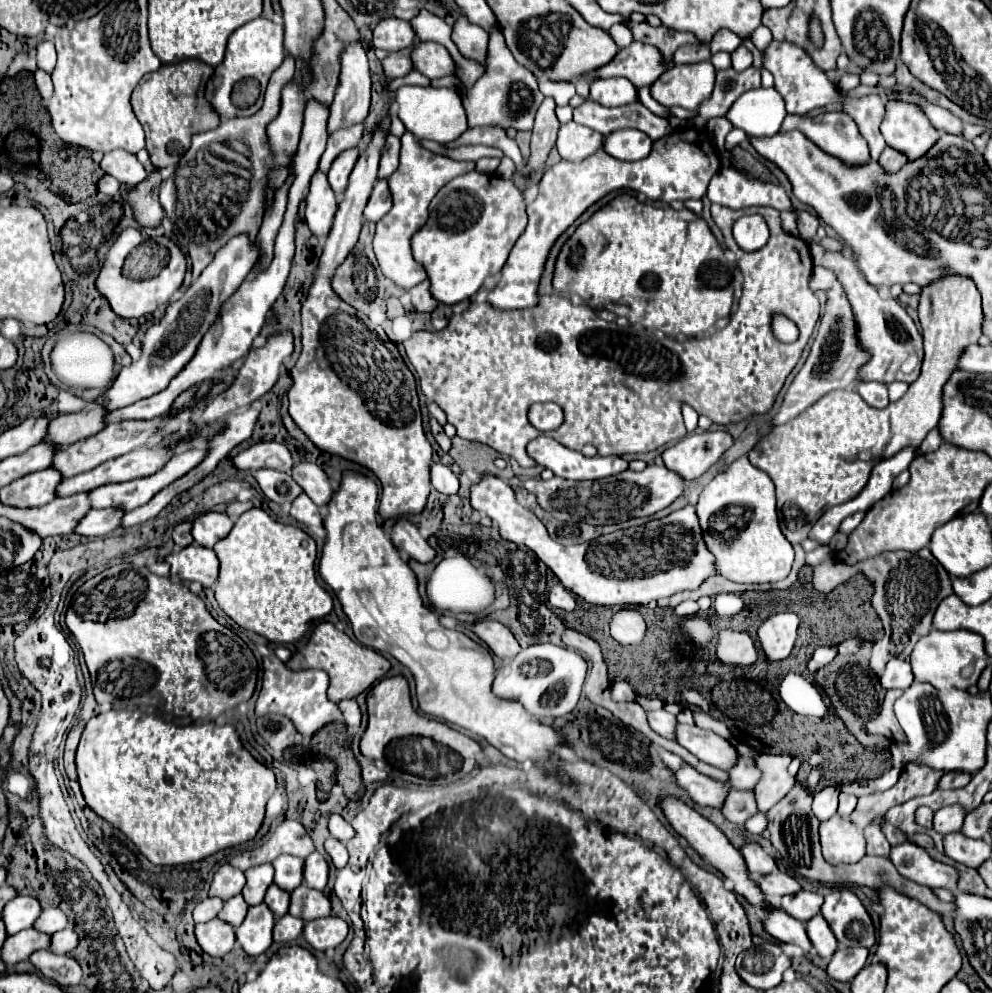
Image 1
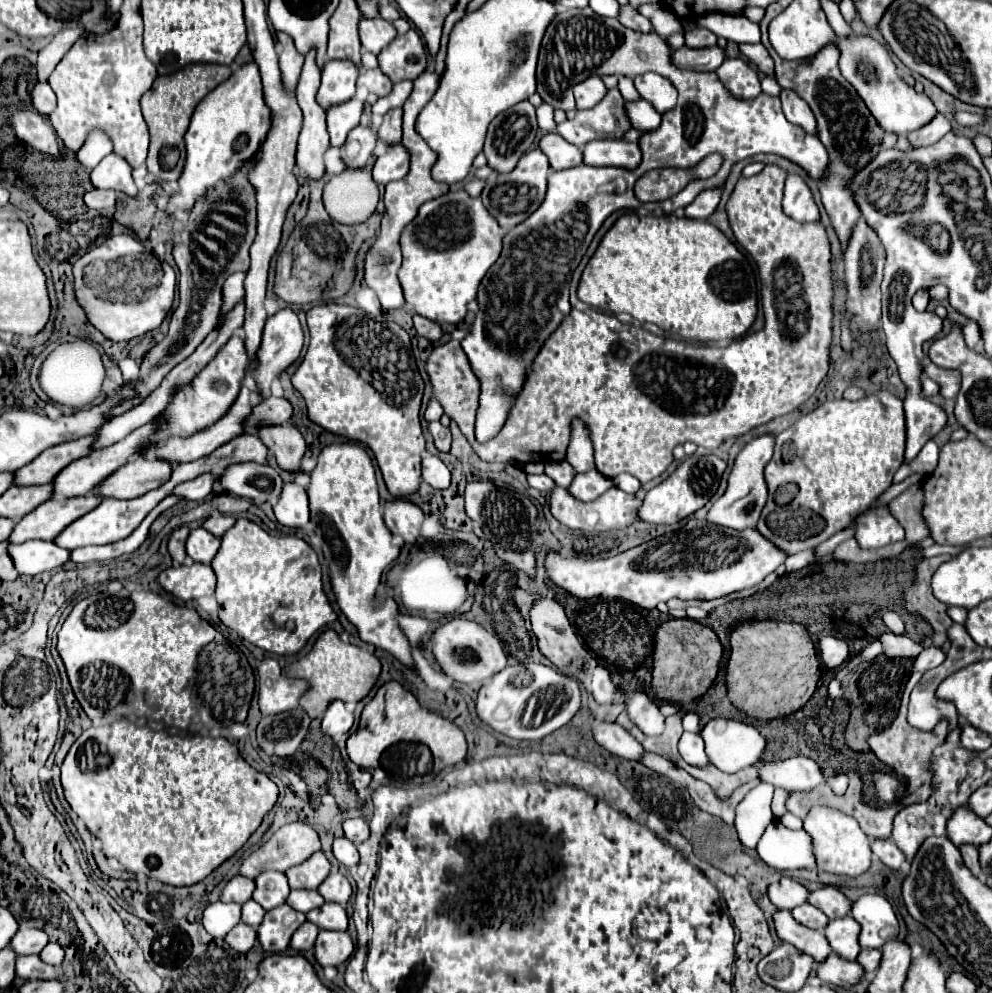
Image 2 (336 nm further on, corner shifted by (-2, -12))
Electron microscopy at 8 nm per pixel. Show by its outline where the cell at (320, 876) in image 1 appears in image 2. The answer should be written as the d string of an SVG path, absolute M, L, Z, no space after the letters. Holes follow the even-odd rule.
M331 872L327 876L327 880L321 882L321 886L317 888L317 892L327 900L327 902L337 902L341 906L345 906L351 898L351 884L349 880L339 874L339 872ZM339 898L347 898L347 900L339 900Z

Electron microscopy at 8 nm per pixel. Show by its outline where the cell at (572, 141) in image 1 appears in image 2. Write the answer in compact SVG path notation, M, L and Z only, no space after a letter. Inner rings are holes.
M545 134L539 142L539 148L547 154L553 170L567 170L583 164L583 152L579 146L573 146L559 134Z

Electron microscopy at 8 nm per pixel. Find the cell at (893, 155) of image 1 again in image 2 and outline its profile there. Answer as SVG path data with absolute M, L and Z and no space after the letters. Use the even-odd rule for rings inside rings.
M937 114L927 126L911 132L907 138L911 148L923 148L939 142L947 132L951 132L951 122L943 114Z

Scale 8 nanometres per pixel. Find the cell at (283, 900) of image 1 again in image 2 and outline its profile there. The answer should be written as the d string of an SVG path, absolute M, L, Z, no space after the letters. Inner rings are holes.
M291 890L287 904L299 912L309 912L313 908L319 908L325 900L319 896L317 890Z

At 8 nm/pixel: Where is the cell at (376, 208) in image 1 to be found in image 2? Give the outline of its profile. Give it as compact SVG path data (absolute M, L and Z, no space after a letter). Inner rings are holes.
M389 146L385 154L377 156L373 166L373 180L377 184L389 184L393 180L401 180L409 170L409 154L403 146Z

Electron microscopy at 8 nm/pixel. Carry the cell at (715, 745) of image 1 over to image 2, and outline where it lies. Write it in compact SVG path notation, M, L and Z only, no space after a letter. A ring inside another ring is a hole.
M635 692L631 702L627 704L629 718L639 726L639 730L647 736L661 736L665 728L665 716L661 714L659 706L649 700L645 692Z

